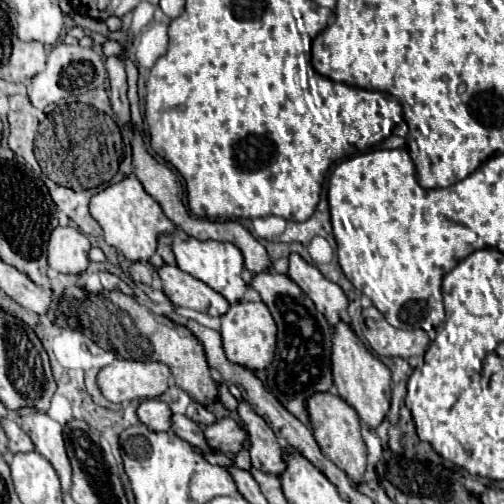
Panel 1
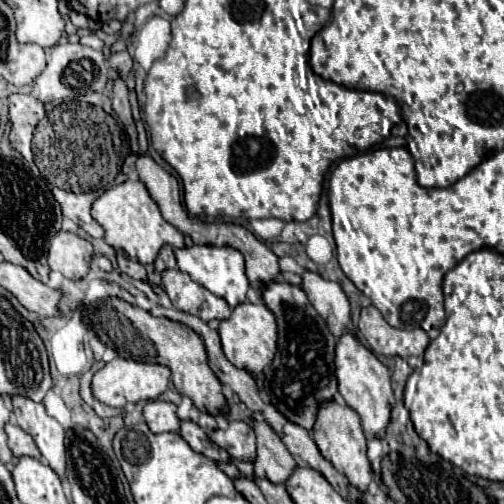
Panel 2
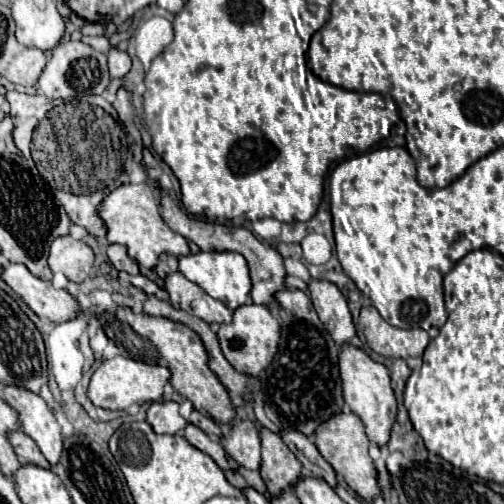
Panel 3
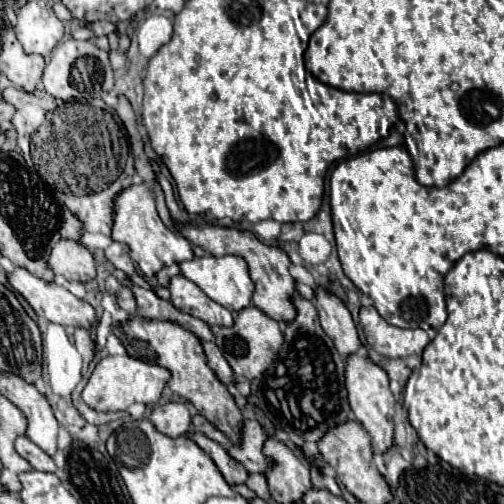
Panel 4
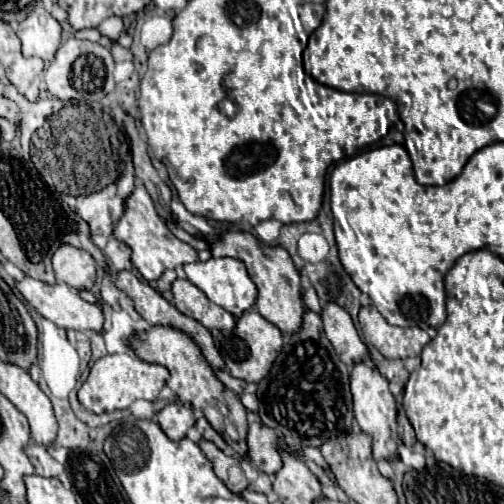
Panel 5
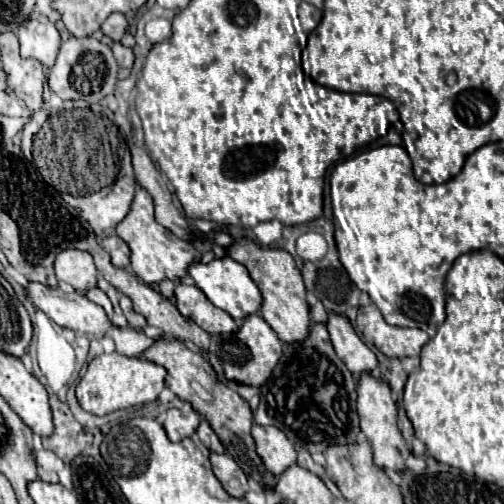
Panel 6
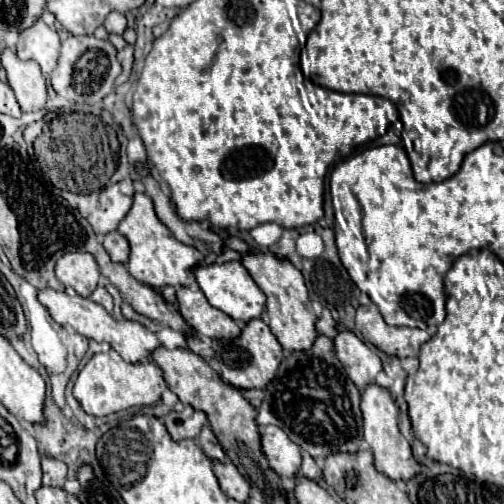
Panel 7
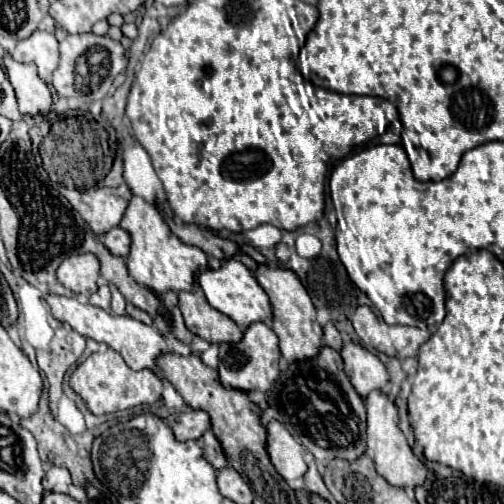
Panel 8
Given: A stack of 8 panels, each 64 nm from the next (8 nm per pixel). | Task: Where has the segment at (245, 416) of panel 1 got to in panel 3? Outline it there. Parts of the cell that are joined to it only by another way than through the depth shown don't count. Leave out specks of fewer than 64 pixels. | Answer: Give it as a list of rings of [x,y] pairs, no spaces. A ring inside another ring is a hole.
[[[262,428],[262,466],[260,474],[272,496],[282,496],[284,490],[292,490],[302,478],[302,464],[294,452],[284,444],[280,436]]]

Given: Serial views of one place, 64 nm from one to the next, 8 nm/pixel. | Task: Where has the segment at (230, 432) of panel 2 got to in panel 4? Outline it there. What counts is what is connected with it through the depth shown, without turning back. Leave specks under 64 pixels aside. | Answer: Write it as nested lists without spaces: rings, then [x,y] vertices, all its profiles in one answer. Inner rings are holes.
[[[246,420],[242,426],[242,444],[230,448],[230,456],[236,458],[244,468],[252,472],[266,472],[272,466],[272,460],[264,456],[262,448],[268,434],[256,420]]]

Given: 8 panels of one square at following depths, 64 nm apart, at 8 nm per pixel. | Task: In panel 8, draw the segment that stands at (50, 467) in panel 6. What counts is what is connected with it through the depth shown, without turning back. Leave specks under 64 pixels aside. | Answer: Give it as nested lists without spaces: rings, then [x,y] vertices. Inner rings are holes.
[[[52,466],[46,476],[44,476],[44,490],[46,492],[62,492],[66,494],[68,492],[68,486],[72,484],[70,480],[70,474],[66,468],[58,468],[58,466]]]

